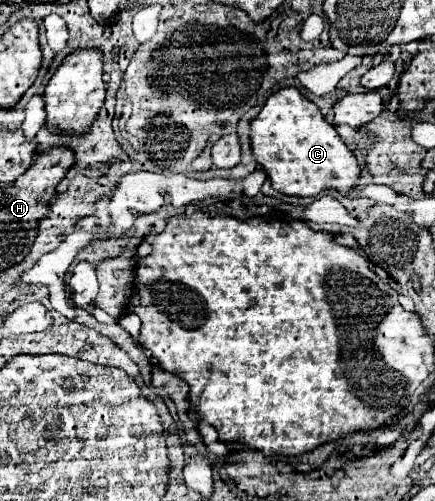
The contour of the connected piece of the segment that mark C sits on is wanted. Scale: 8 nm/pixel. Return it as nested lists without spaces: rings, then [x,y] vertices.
[[[281,88],[265,102],[259,116],[251,122],[251,146],[273,188],[287,196],[305,198],[323,190],[349,194],[361,176],[355,154],[345,146],[335,126],[297,88]]]

